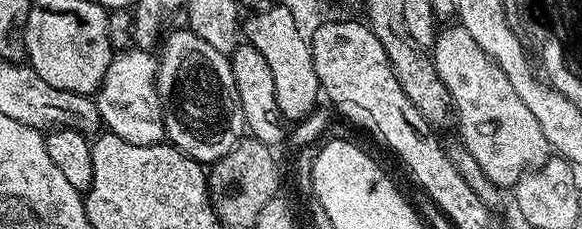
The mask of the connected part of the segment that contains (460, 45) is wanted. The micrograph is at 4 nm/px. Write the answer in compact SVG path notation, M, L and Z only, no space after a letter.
M458 23L441 28L430 54L442 83L448 88L451 108L456 108L456 125L460 128L458 140L474 159L478 159L478 167L482 167L492 182L501 187L515 186L525 173L548 160L550 146L546 135L542 135L542 127L538 127L538 119L534 119L526 103L522 103L502 67L474 43L470 31Z

